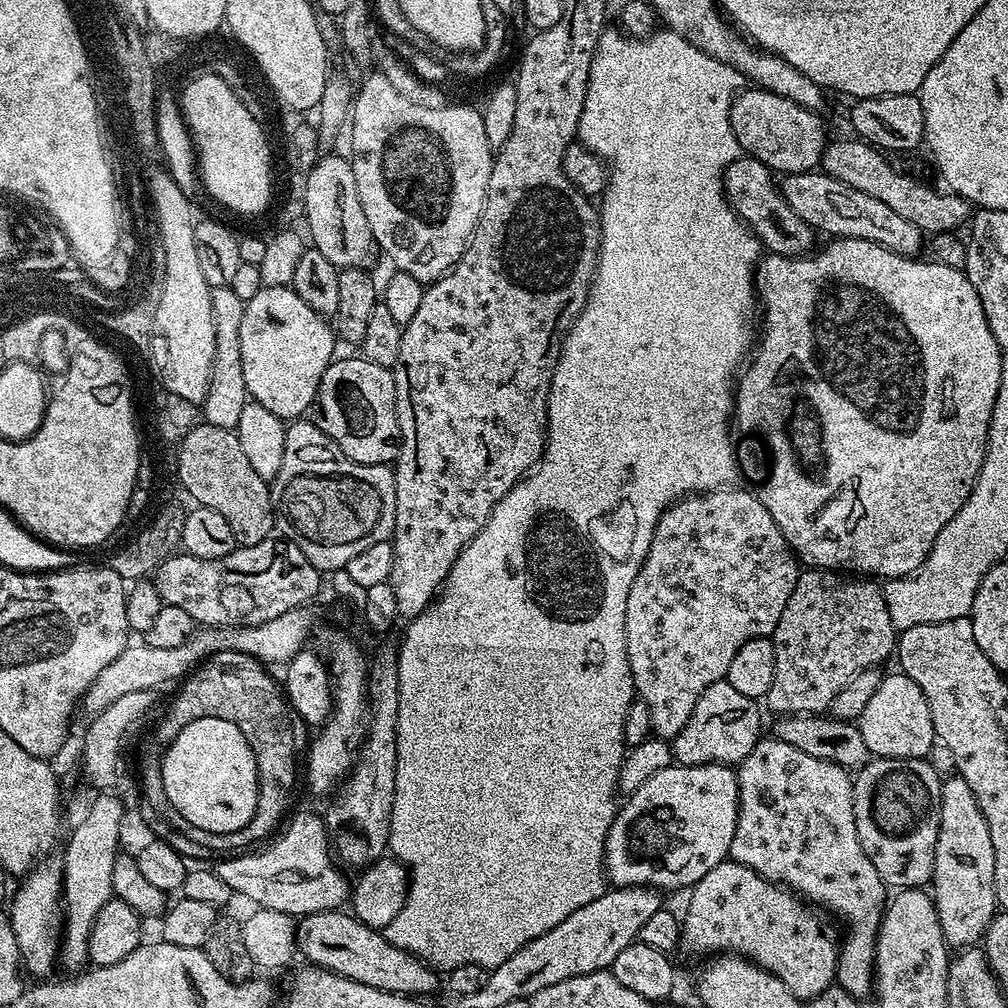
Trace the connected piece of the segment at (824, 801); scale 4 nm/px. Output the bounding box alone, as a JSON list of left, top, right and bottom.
[729,738,886,997]

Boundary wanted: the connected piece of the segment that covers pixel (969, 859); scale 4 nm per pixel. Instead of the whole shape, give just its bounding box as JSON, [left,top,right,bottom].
[930,774,997,950]

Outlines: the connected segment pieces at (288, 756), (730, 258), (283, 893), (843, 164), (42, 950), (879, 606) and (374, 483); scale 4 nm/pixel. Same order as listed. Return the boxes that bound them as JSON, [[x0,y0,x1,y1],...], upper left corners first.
[[139,652,298,793],[386,30,762,970],[214,812,350,918],[820,138,974,234],[10,854,64,978],[766,568,898,716],[270,418,396,574]]

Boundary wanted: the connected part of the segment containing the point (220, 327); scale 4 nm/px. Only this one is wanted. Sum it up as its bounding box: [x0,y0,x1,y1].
[202,286,250,429]

